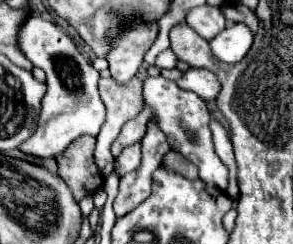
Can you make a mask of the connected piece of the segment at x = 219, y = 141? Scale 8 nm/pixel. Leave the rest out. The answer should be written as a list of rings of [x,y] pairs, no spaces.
[[[211,119],[211,131],[213,131],[215,151],[217,151],[219,159],[229,167],[229,187],[227,187],[227,193],[233,199],[237,199],[239,197],[239,185],[237,185],[237,163],[235,163],[235,157],[233,157],[233,145],[231,145],[223,125],[217,123],[215,119]]]

